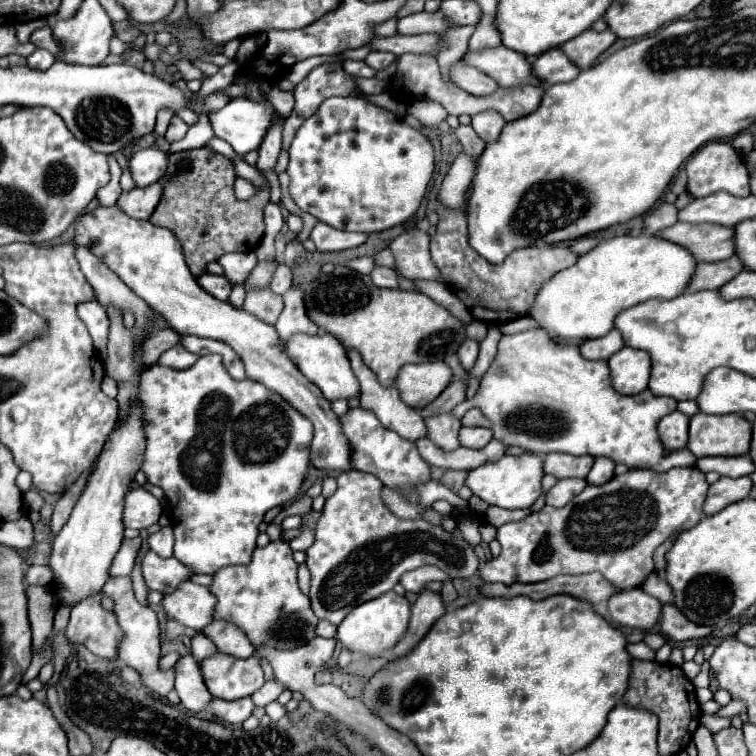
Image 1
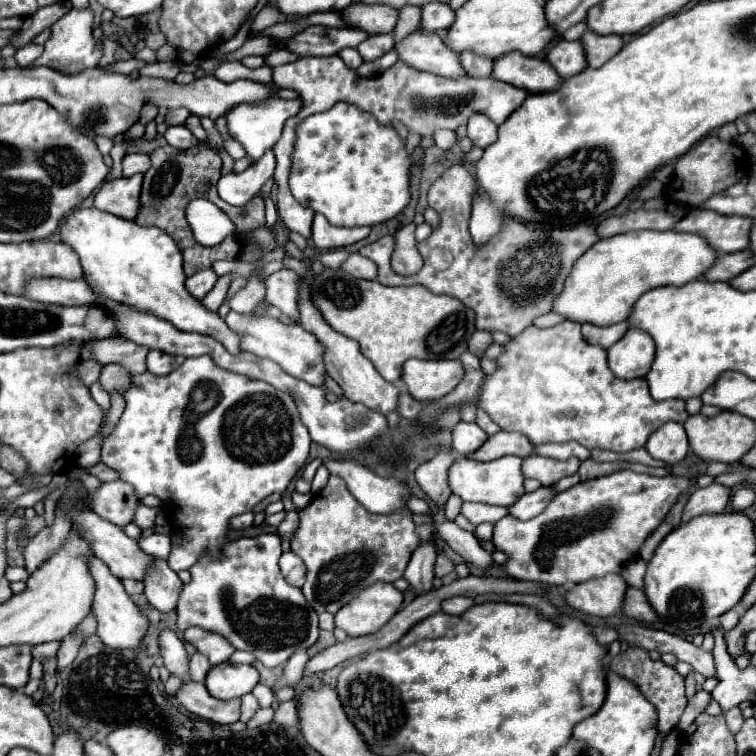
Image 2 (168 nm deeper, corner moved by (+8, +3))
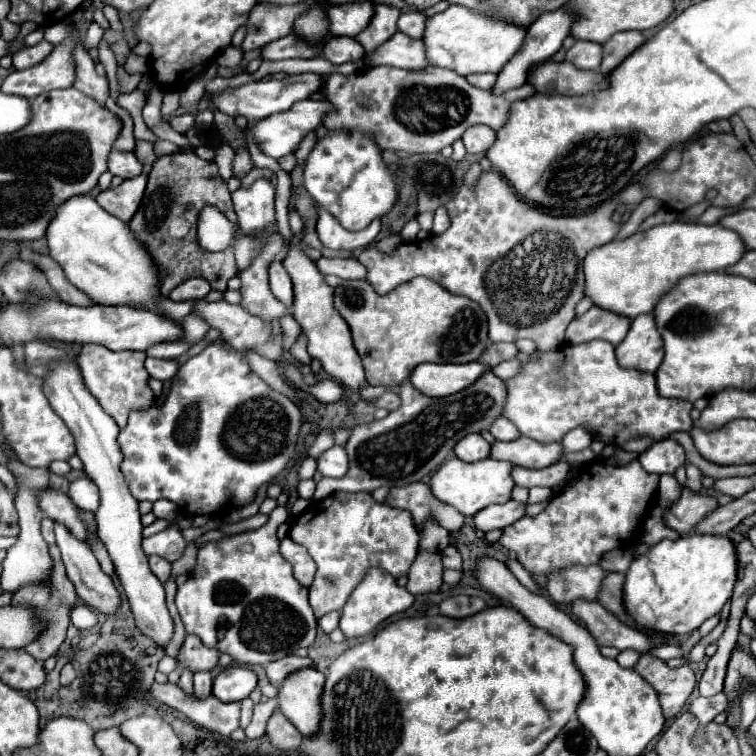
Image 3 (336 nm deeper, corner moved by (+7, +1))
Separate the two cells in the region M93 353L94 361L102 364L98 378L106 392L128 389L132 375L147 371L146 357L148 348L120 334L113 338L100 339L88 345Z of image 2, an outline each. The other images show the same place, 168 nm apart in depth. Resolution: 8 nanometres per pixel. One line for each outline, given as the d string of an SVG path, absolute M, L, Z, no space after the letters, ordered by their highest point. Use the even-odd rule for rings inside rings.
M116 334L113 338L97 340L88 346L94 355L94 361L99 364L121 365L132 375L147 371L146 357L150 349L130 339L125 339L120 334Z
M113 363L103 365L100 375L98 381L100 381L102 388L104 388L106 392L109 392L109 394L112 393L113 390L124 391L128 389L128 385L132 379L132 373L129 373L128 369Z

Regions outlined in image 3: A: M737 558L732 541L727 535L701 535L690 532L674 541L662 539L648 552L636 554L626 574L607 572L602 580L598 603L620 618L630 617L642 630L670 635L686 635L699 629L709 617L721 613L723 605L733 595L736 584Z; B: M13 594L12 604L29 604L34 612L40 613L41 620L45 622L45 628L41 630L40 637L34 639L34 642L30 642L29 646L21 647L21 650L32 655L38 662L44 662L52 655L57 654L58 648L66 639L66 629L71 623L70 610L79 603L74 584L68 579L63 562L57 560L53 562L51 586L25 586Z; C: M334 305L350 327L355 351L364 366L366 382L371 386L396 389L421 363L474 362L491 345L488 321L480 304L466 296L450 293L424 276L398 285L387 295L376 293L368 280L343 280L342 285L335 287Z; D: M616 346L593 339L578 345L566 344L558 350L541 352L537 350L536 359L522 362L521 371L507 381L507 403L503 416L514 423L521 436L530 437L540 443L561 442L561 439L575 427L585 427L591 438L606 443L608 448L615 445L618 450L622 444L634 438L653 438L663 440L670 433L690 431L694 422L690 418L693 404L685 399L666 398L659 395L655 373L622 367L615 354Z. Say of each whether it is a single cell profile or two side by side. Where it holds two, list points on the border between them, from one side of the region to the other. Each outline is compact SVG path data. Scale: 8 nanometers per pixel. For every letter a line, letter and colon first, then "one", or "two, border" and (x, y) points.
A: two, border (625, 574), (621, 588), (621, 601), (626, 615)
B: one
C: one
D: one

